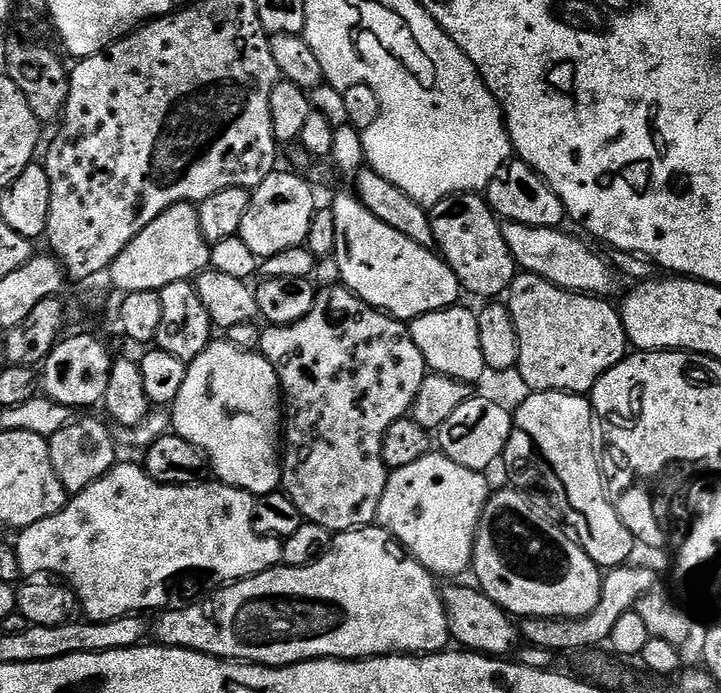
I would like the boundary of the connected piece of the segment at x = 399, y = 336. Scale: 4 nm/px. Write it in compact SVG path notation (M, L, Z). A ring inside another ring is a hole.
M339 283L330 285L329 288L321 288L316 293L314 306L310 306L310 314L293 324L278 324L268 326L260 333L260 346L258 349L261 356L267 358L270 366L280 379L280 391L282 393L282 467L280 479L282 491L288 495L298 506L305 521L327 528L333 534L351 532L358 528L367 528L376 519L378 502L382 502L382 490L386 490L389 468L382 462L382 438L386 430L396 420L403 420L411 413L412 403L418 394L418 386L422 386L426 375L426 365L422 358L422 350L414 342L409 325L402 320L372 308L362 298L358 298L346 287Z

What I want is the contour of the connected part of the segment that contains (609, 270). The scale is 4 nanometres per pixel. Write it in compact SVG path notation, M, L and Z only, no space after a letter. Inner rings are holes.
M505 220L500 225L502 238L506 238L506 246L510 246L510 254L516 260L517 269L532 272L541 276L543 280L549 280L554 286L565 288L567 292L583 292L601 298L607 297L612 288L612 276L614 269L607 259L604 260L587 244L587 239L579 240L576 236L564 232L560 228L539 228L538 226L526 226L513 220Z

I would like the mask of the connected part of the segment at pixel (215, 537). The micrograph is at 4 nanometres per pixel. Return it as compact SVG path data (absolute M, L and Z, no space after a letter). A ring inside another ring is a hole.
M117 462L113 464L105 476L98 478L86 490L75 493L69 499L68 505L58 514L50 514L50 518L42 518L42 522L34 522L34 526L23 529L18 538L15 537L14 543L16 553L18 554L18 566L21 573L28 572L53 572L53 577L59 578L65 585L72 590L75 599L78 601L78 608L85 612L89 621L97 620L106 622L119 616L131 616L133 614L148 614L151 608L155 610L164 610L169 607L168 601L168 583L171 580L180 580L184 575L205 576L208 580L213 580L213 585L223 586L231 584L238 580L244 580L247 576L257 576L263 572L269 572L270 569L277 567L282 561L283 543L276 540L273 536L259 536L252 525L252 511L256 505L256 500L249 492L243 488L232 488L228 484L211 482L204 484L197 482L194 484L159 484L150 478L139 463L123 464Z

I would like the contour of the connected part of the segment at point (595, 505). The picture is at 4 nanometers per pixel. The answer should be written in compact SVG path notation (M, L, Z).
M532 392L512 417L512 433L507 446L504 447L502 465L504 464L509 478L512 479L509 481L521 492L533 497L545 496L552 503L551 511L584 547L596 567L607 570L627 565L631 561L628 559L632 556L632 547L637 547L638 541L632 537L622 518L618 518L614 506L608 500L604 476L600 473L598 449L594 446L590 434L592 412L592 402L587 395L574 392Z

